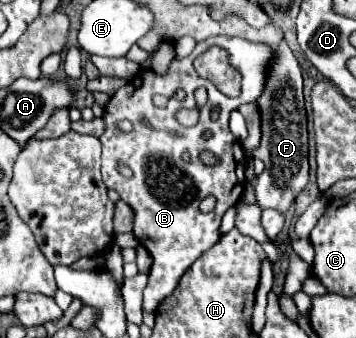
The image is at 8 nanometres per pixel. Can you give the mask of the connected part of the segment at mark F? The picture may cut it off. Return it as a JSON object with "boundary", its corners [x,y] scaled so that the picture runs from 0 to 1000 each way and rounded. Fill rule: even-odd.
{"boundary":[[[806,127],[778,133],[778,186],[767,186],[756,234],[744,234],[744,275],[733,275],[716,305],[733,328],[733,429],[716,447],[716,464],[744,482],[744,506],[722,524],[716,541],[722,607],[733,618],[806,624],[868,536],[868,393],[851,293],[851,234],[840,186]]]}

